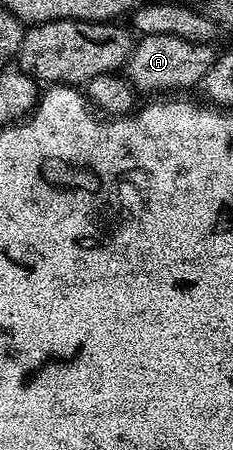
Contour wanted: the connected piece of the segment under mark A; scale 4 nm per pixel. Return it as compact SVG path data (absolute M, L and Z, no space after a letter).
M144 34L132 45L131 57L125 63L125 77L136 91L187 92L190 86L198 87L217 59L214 45L190 42L177 36Z

